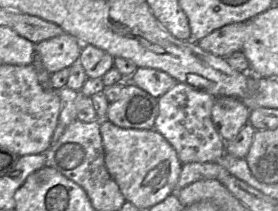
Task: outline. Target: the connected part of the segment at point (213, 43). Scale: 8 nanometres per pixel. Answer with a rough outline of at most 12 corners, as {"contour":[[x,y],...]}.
{"contour":[[244,22],[227,24],[197,45],[215,56],[241,51]]}

